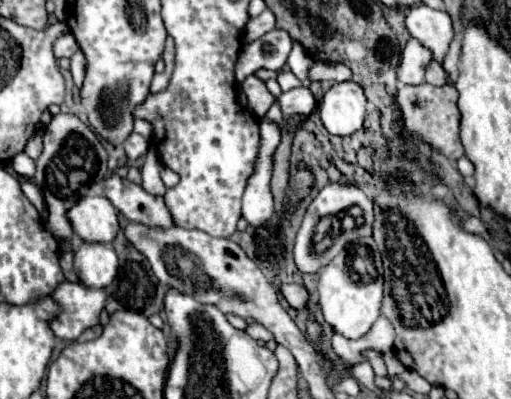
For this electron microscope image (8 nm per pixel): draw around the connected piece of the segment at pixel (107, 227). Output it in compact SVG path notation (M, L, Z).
M86 196L68 212L74 232L90 244L112 244L120 232L118 212L104 196Z

